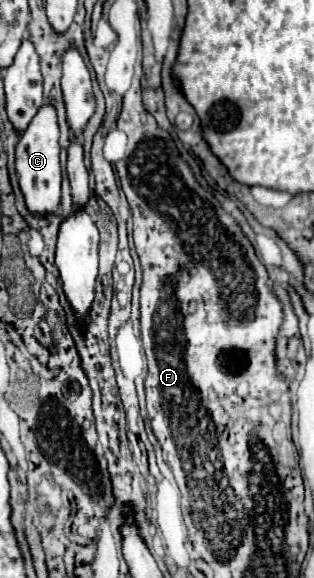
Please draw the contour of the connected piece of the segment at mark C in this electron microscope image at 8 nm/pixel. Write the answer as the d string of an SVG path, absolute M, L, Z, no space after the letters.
M44 102L44 106L38 110L34 120L30 122L30 128L20 134L20 142L16 146L16 172L20 180L22 194L26 198L26 206L44 216L48 212L56 212L60 206L60 144L58 144L58 118L56 108L50 102Z

